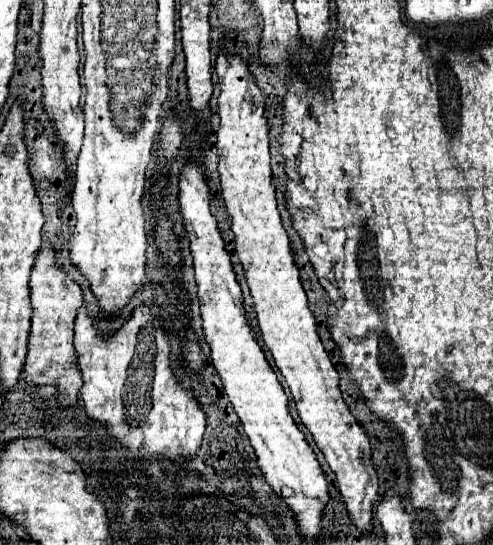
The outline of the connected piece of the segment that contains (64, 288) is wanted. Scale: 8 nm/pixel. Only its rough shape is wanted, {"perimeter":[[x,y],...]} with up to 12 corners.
{"perimeter":[[43,242],[31,270],[25,380],[77,402],[81,286]]}

